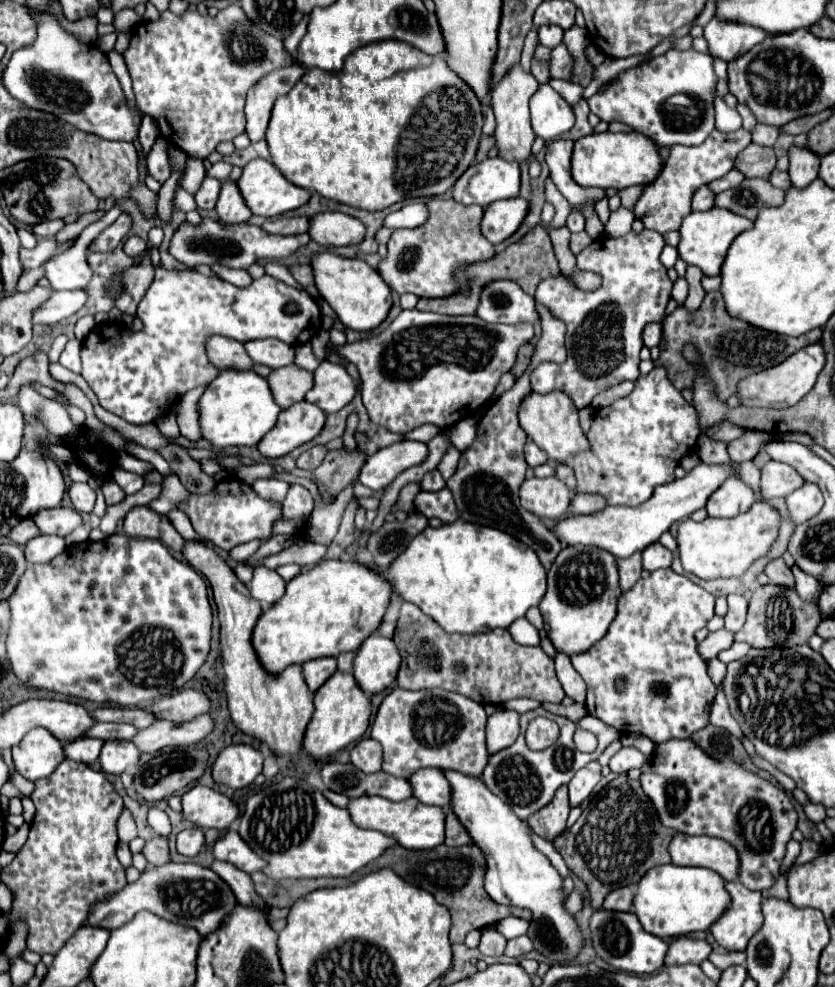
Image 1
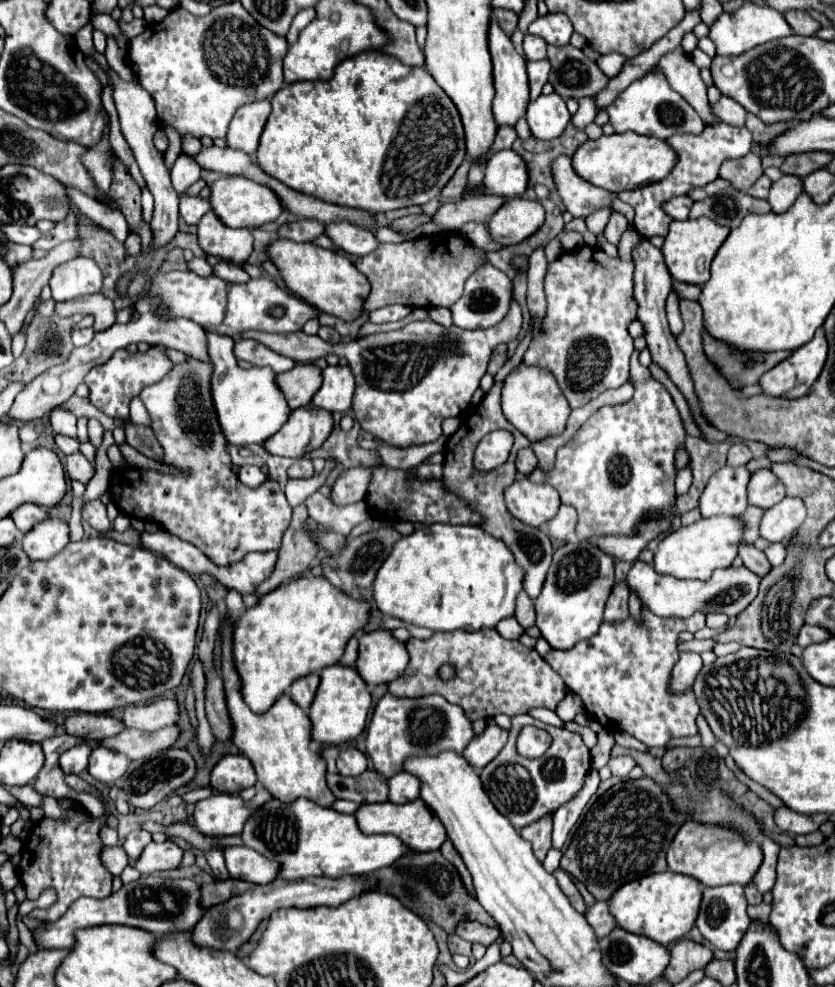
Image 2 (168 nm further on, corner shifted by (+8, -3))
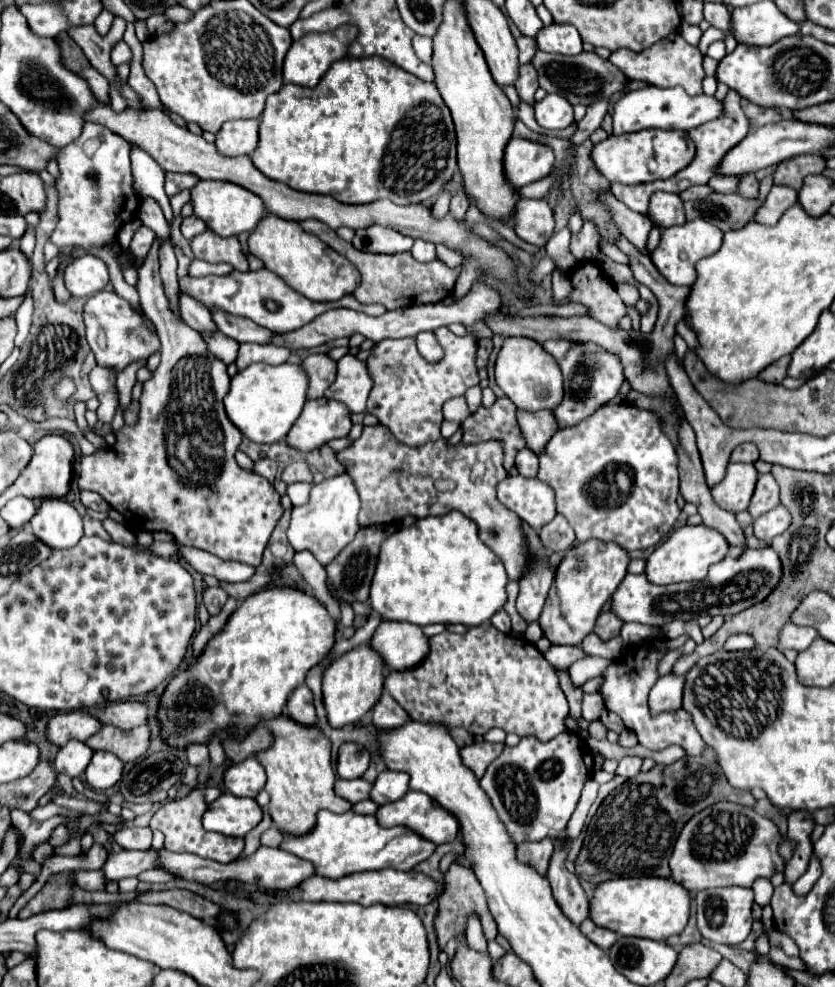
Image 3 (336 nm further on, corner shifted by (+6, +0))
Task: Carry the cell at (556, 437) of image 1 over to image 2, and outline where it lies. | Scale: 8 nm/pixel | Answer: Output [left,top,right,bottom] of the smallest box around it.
[502,363,570,441]

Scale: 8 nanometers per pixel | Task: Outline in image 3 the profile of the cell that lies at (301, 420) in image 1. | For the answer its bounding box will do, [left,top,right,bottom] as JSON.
[286,398,350,452]

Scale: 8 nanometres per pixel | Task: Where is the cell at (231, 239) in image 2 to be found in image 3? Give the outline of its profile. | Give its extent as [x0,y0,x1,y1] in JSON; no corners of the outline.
[190,232,248,272]

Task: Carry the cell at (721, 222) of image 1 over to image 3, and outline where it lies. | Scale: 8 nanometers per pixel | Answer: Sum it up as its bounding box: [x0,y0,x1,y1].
[650,220,722,286]

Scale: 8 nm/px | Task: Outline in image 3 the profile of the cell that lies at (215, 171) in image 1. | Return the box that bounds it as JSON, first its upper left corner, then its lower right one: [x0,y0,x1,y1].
[170,190,190,218]

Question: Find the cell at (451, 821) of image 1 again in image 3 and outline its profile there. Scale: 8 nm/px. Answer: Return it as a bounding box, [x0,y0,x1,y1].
[434,862,498,948]

